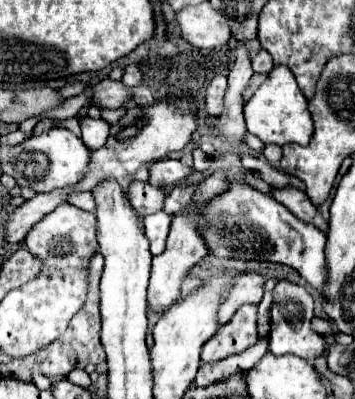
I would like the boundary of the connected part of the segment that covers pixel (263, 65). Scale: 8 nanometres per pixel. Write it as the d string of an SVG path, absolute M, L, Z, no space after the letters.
M265 49L260 50L252 59L251 64L254 72L261 74L268 74L274 67L272 57Z

